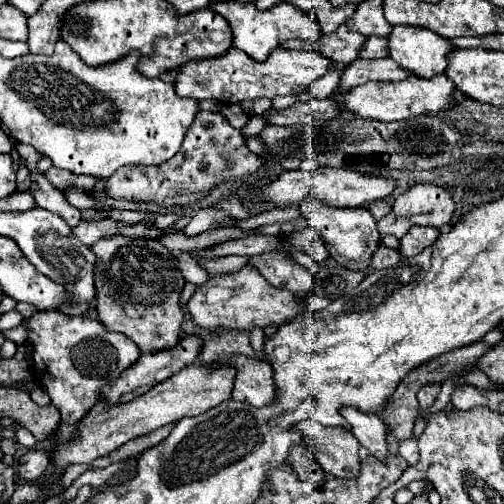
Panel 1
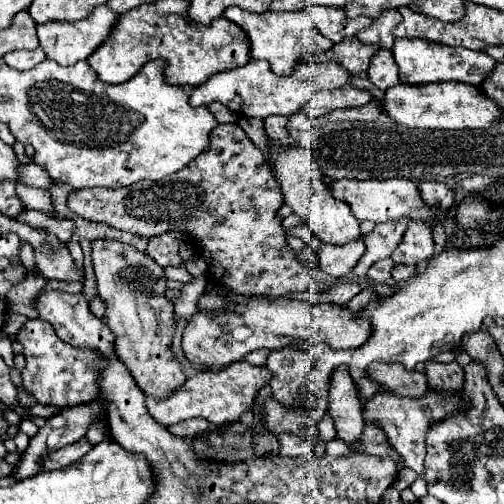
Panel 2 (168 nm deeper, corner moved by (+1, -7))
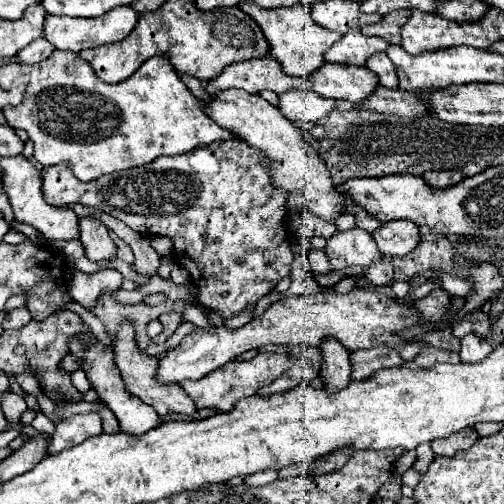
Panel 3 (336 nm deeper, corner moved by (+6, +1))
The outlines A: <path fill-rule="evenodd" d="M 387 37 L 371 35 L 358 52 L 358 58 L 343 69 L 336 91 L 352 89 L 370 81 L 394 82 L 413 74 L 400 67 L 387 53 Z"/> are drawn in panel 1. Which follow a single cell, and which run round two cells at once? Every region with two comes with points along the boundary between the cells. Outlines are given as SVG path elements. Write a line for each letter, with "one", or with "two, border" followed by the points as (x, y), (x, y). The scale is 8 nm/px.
A: two, border (358, 58), (373, 58), (388, 58)

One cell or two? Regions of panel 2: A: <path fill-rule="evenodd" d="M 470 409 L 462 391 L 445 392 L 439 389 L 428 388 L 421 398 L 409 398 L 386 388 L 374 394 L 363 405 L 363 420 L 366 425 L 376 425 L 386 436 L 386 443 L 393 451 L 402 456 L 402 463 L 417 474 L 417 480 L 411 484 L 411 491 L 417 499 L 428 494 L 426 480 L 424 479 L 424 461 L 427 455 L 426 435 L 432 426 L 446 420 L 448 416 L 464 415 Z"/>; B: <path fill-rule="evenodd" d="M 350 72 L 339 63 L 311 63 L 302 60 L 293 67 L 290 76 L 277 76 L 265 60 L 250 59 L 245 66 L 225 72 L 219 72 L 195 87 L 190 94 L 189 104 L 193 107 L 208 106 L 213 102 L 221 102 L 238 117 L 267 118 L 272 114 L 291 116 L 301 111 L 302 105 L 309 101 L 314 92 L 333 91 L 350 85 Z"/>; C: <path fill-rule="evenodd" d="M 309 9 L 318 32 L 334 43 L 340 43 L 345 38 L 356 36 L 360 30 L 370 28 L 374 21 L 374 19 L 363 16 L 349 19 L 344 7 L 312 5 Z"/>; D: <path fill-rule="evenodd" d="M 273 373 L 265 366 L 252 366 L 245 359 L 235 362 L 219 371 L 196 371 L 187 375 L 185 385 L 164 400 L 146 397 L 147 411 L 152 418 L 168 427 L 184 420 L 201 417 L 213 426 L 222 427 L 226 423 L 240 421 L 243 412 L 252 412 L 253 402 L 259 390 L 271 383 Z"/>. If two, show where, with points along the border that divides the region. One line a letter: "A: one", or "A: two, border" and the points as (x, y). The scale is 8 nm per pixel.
A: one
B: one
C: one
D: one

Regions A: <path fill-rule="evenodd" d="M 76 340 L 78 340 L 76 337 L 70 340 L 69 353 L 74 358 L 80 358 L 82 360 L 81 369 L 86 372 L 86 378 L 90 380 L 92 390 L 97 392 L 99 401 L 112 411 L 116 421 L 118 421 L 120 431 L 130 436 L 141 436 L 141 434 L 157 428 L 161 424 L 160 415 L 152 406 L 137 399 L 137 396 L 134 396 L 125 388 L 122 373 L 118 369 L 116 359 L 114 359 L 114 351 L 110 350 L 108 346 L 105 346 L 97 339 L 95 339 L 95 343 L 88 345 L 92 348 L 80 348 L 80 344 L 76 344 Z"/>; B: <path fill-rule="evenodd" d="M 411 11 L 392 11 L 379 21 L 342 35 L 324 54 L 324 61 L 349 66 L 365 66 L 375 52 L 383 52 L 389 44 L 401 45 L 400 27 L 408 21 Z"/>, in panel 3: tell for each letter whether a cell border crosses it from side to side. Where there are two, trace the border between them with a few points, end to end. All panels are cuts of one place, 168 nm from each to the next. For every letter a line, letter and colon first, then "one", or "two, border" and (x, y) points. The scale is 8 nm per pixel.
A: one
B: two, border (361, 29), (365, 35), (379, 36), (389, 43)

